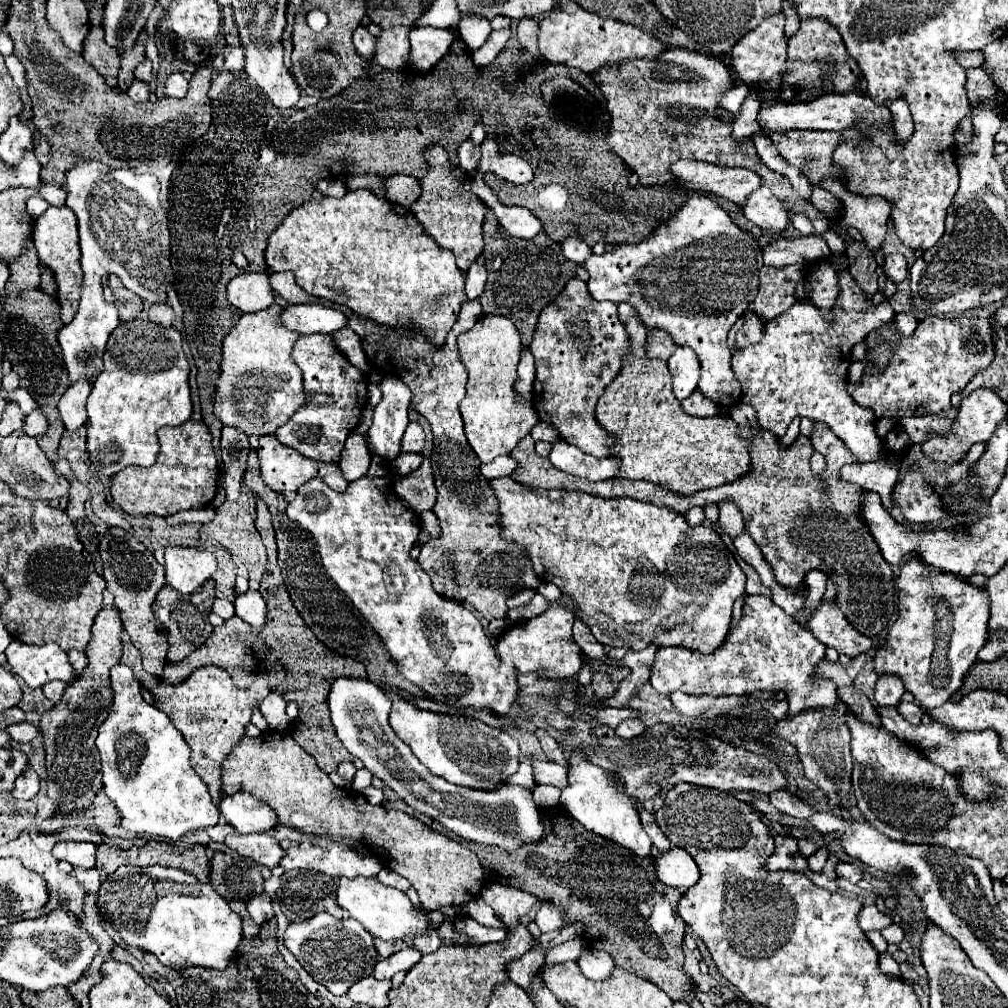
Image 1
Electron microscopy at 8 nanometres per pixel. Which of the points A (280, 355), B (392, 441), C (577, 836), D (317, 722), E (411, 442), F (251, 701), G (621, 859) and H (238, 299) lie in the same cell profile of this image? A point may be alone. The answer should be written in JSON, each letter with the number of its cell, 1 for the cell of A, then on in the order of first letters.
{"A":1,"B":2,"C":3,"D":4,"E":5,"F":6,"G":3,"H":7}

